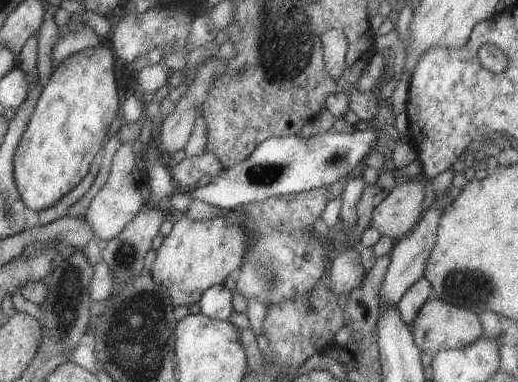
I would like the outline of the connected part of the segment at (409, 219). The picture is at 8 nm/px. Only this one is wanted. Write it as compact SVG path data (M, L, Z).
M421 172L416 178L398 180L371 212L372 225L381 236L390 236L394 241L401 238L419 221L424 197L424 185L429 179Z

